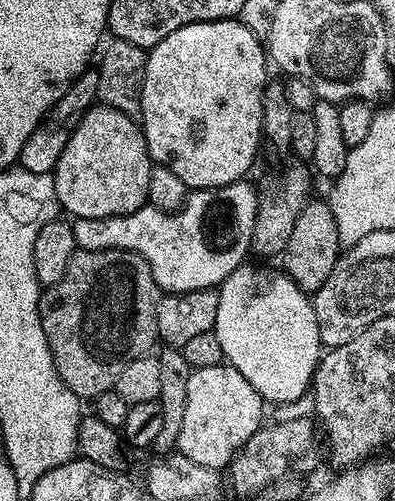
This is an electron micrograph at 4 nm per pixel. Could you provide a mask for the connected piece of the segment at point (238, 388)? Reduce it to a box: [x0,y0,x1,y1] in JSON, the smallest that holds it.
[178,365,264,470]

